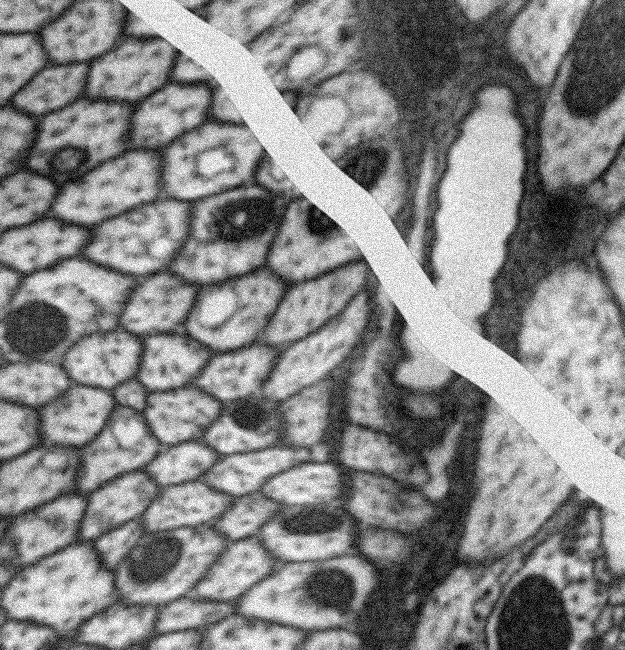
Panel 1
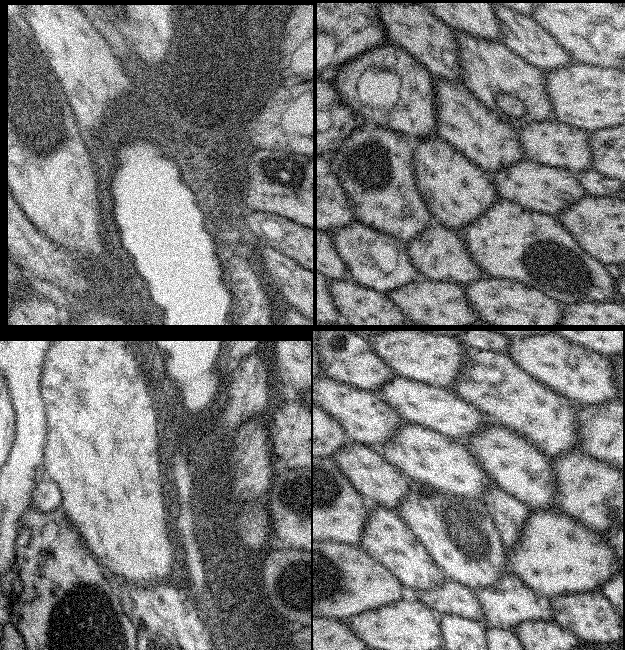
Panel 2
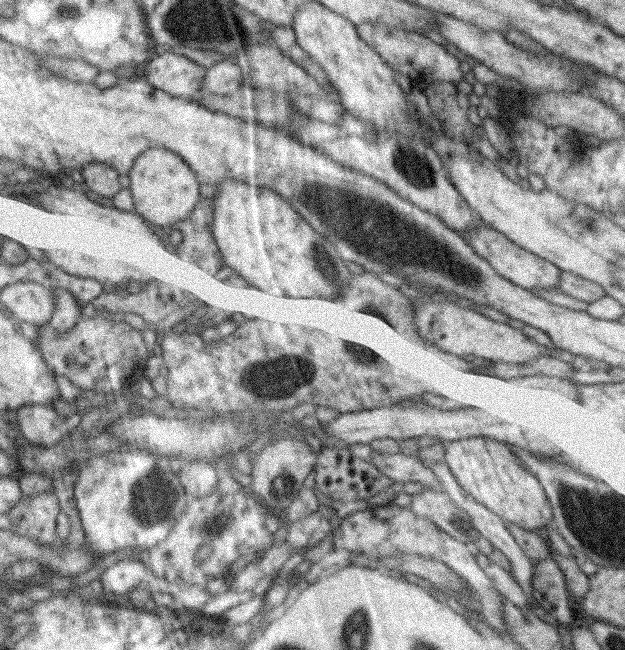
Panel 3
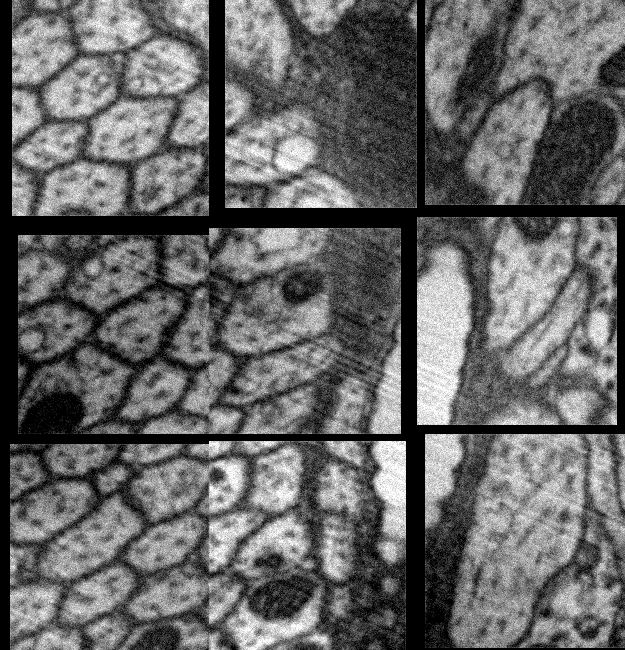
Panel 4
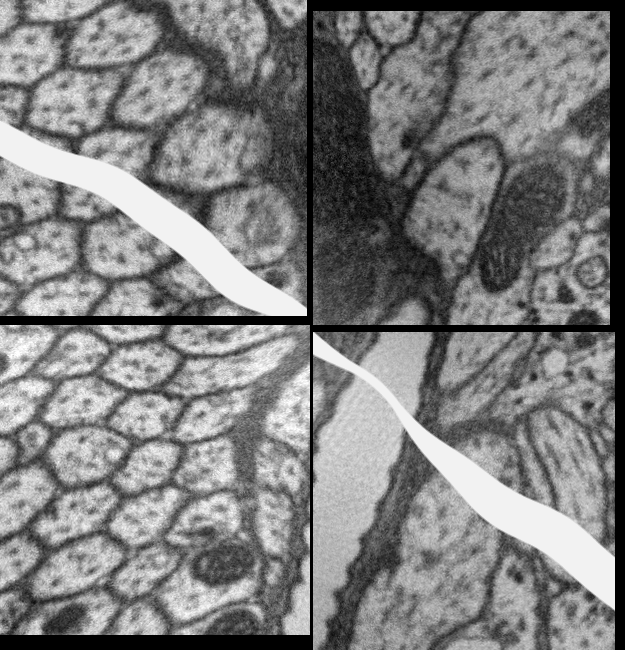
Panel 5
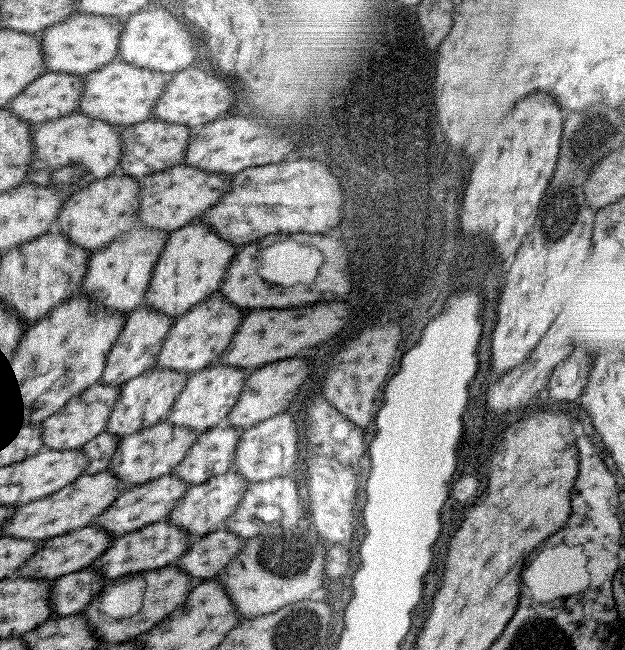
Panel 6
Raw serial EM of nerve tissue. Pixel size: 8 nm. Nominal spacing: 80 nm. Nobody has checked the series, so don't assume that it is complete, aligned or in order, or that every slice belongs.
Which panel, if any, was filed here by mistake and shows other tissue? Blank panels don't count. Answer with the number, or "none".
3

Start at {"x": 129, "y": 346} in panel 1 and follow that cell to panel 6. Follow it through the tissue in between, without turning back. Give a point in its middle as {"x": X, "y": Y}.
{"x": 81, "y": 421}

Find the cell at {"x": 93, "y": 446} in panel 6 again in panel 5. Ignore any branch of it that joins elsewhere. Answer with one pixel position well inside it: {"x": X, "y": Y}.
{"x": 33, "y": 440}

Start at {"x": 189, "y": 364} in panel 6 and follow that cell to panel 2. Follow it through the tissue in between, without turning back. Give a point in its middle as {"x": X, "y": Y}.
{"x": 354, "y": 246}

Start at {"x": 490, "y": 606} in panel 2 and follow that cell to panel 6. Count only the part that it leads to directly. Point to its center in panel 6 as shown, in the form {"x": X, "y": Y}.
{"x": 66, "y": 640}

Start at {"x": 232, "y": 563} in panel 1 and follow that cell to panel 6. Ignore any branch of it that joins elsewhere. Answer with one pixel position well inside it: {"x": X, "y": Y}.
{"x": 205, "y": 620}

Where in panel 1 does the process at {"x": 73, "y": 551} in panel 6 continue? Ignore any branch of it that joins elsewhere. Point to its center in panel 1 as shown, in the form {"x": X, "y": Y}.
{"x": 129, "y": 497}

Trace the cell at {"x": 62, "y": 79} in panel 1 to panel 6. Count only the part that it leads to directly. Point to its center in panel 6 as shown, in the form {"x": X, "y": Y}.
{"x": 54, "y": 96}

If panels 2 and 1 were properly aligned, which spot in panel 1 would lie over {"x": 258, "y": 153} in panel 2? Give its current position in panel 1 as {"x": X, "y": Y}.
{"x": 375, "y": 146}

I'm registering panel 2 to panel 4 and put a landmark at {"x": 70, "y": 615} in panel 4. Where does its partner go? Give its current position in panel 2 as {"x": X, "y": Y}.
{"x": 555, "y": 501}

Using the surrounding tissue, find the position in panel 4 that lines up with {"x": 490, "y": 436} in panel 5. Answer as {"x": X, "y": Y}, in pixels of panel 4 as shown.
{"x": 535, "y": 417}

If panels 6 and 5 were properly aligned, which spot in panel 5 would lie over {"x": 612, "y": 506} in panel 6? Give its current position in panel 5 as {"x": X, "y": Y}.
{"x": 534, "y": 595}

